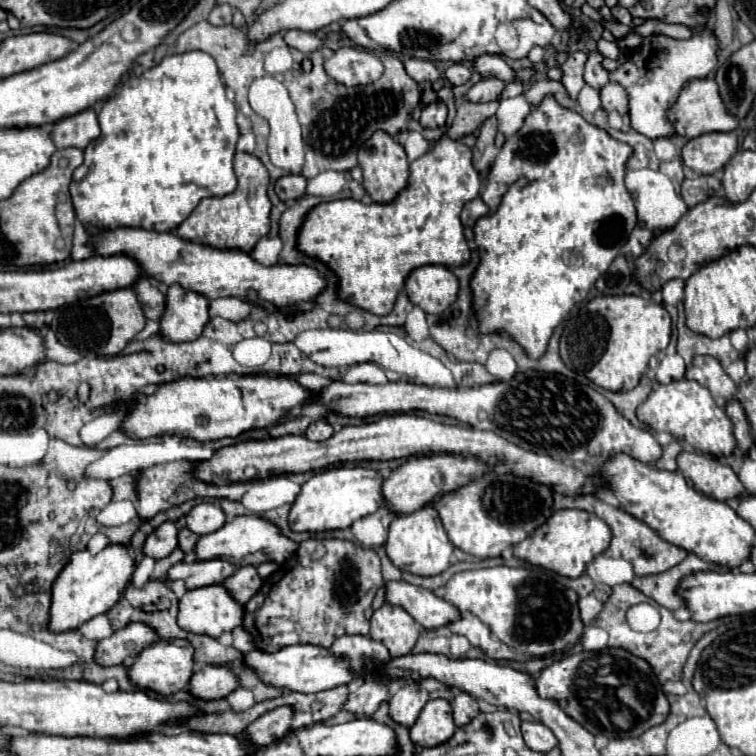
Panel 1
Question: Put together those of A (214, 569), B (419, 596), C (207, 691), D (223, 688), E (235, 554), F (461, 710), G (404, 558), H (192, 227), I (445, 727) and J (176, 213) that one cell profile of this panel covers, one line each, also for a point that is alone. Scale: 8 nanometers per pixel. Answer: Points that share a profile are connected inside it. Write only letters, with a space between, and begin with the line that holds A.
A
B
C D
E
F
G
H
I
J

